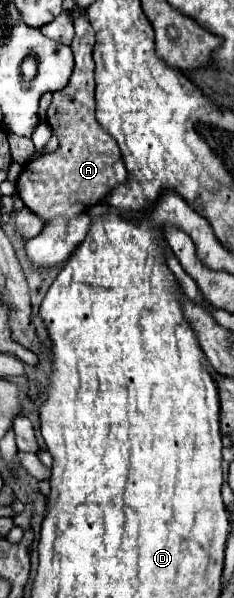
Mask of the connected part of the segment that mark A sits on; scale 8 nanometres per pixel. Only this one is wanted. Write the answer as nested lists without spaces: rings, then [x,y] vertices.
[[[78,16],[74,20],[76,36],[72,40],[74,52],[74,72],[70,82],[54,92],[52,106],[48,108],[48,124],[52,132],[58,136],[60,146],[54,152],[32,158],[24,168],[16,182],[18,194],[24,200],[26,208],[30,208],[44,222],[56,216],[78,216],[86,212],[90,206],[102,202],[110,190],[124,182],[128,172],[116,146],[116,140],[96,122],[96,98],[94,98],[94,28],[90,26],[86,16]]]

